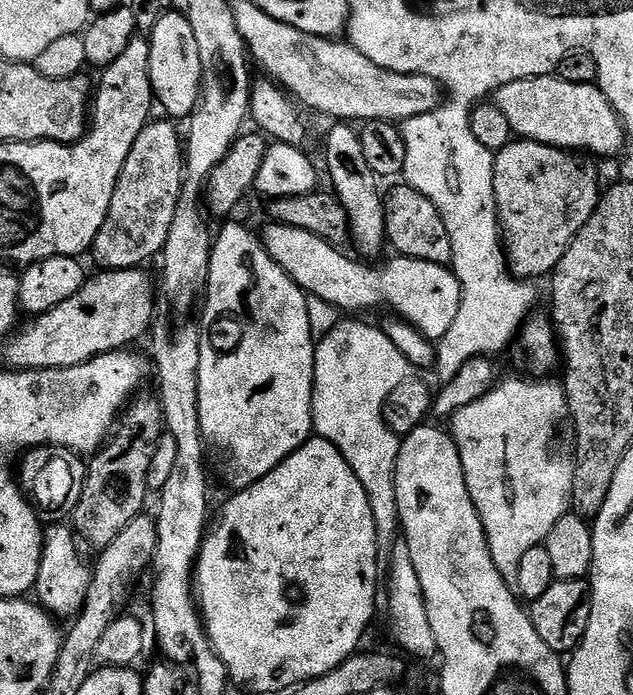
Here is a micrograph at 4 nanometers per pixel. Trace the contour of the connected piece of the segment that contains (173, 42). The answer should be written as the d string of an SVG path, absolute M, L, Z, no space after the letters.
M173 10L160 16L153 26L148 40L150 46L150 82L157 105L169 112L167 115L191 117L200 100L200 79L202 62L198 58L198 42L194 39L194 29L190 27L183 11Z

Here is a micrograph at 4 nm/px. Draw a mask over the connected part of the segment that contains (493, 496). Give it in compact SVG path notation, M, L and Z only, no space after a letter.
M548 378L528 379L532 380L504 380L501 384L499 381L488 389L486 395L478 398L478 402L470 402L470 406L450 417L450 435L462 458L470 498L478 510L478 518L482 518L490 558L494 558L498 574L502 574L504 581L510 585L516 583L522 558L530 550L541 547L547 541L550 530L554 530L562 517L569 515L574 486L573 457L552 452L552 439L560 423L566 420L562 411L561 385L551 384Z

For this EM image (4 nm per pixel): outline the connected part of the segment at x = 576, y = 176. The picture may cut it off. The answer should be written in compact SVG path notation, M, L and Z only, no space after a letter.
M513 138L494 156L494 198L508 270L518 280L551 277L572 239L590 222L602 195L593 161L562 148Z

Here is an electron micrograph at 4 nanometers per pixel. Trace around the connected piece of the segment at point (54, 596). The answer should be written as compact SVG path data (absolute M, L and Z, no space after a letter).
M56 522L53 524L56 524L53 528L45 527L43 529L44 549L38 566L34 596L40 607L49 616L75 618L86 602L86 594L90 590L90 582L92 581L92 568L89 561L87 564L83 554L80 553L81 541L78 539L77 533L67 523Z

